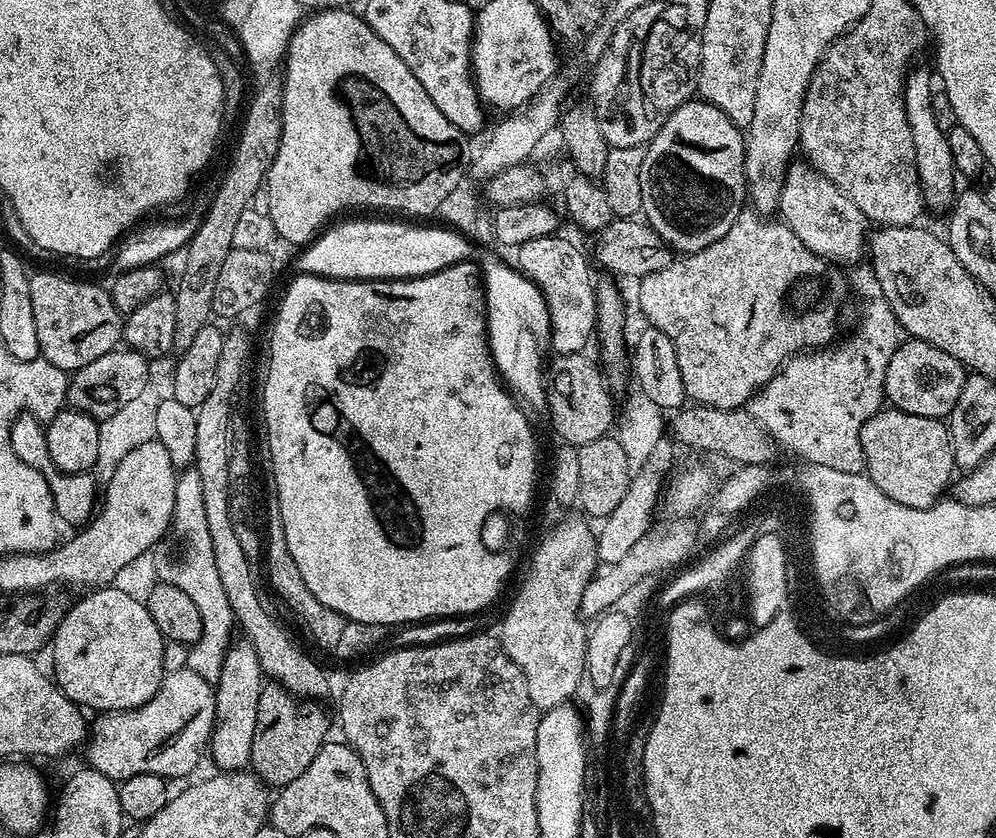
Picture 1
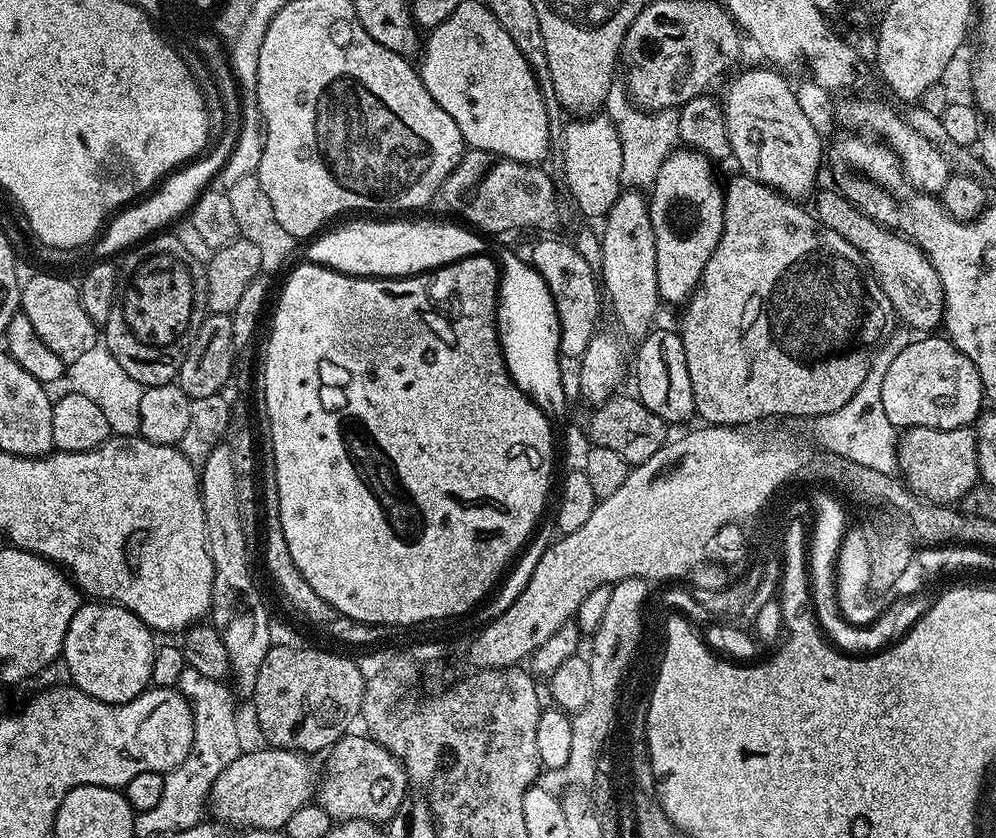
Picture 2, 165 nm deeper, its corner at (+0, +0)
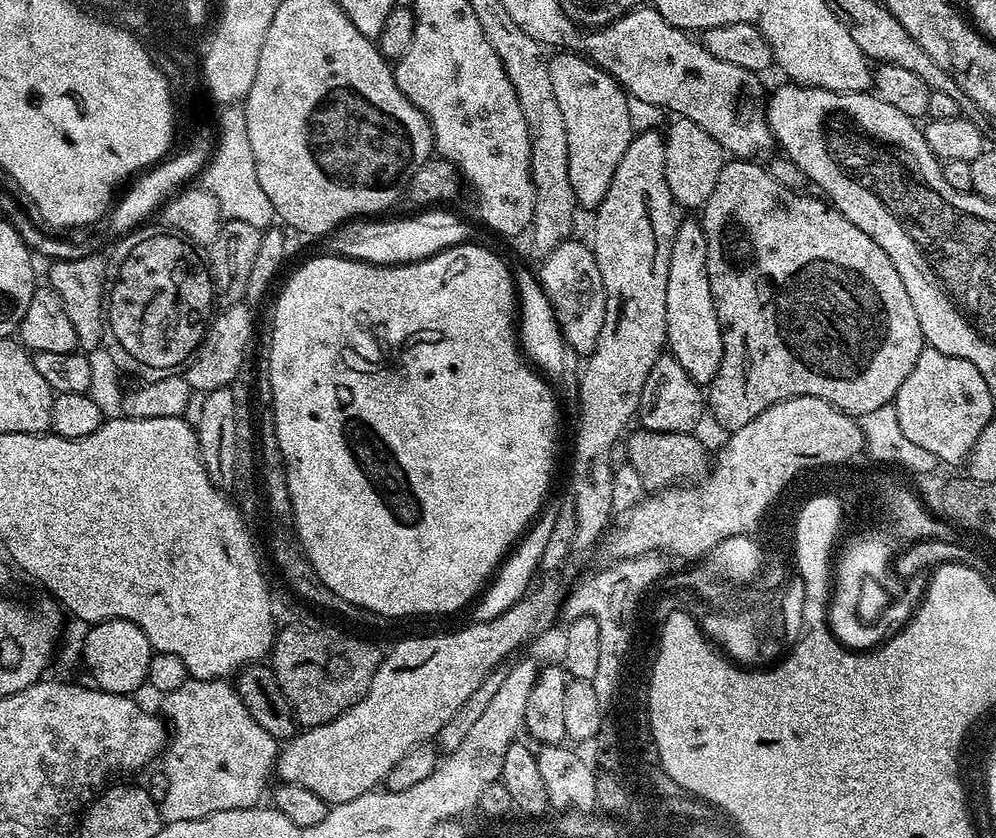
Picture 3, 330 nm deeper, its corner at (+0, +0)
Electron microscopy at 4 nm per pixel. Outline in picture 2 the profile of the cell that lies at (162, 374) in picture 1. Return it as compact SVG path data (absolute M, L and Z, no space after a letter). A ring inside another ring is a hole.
M98 342L86 350L81 357L65 367L62 378L58 382L59 395L68 393L85 394L86 398L96 402L102 409L113 435L130 436L135 435L140 428L140 415L138 406L141 404L143 385L136 379L130 378L119 365L108 345Z

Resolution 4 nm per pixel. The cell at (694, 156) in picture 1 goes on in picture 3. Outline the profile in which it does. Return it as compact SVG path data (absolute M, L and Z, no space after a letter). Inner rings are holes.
M688 220L677 227L670 250L670 274L666 274L667 351L682 362L682 370L701 386L712 383L722 362L722 329L708 277L708 239L703 227Z

